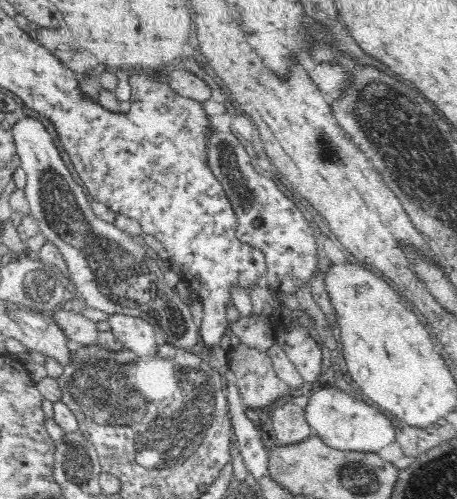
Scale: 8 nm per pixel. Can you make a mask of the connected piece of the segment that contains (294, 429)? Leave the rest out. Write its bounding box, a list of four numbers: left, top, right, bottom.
[271,403,313,446]

